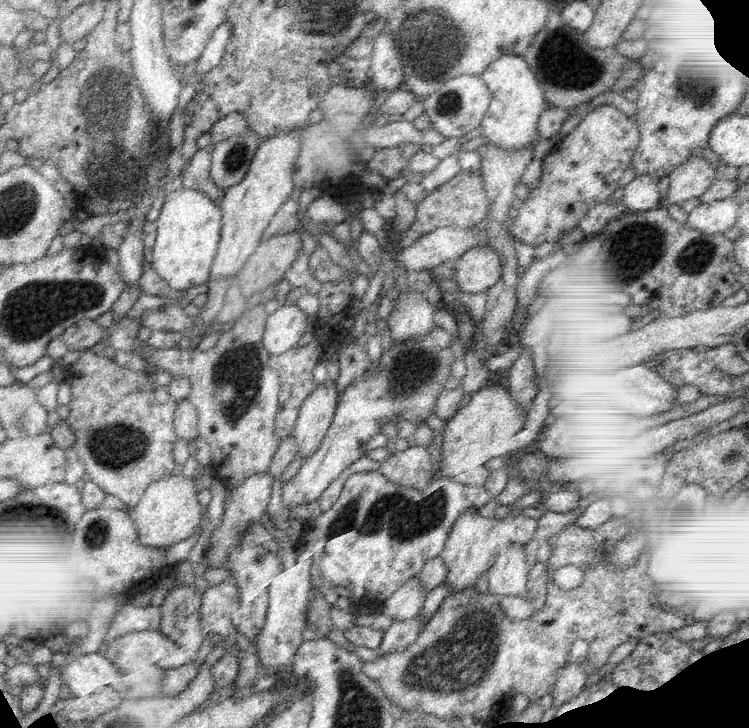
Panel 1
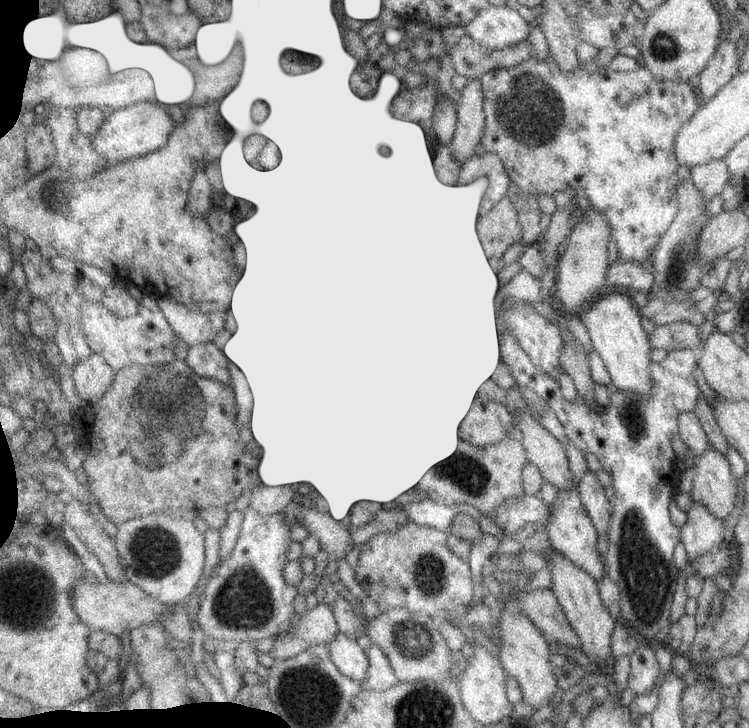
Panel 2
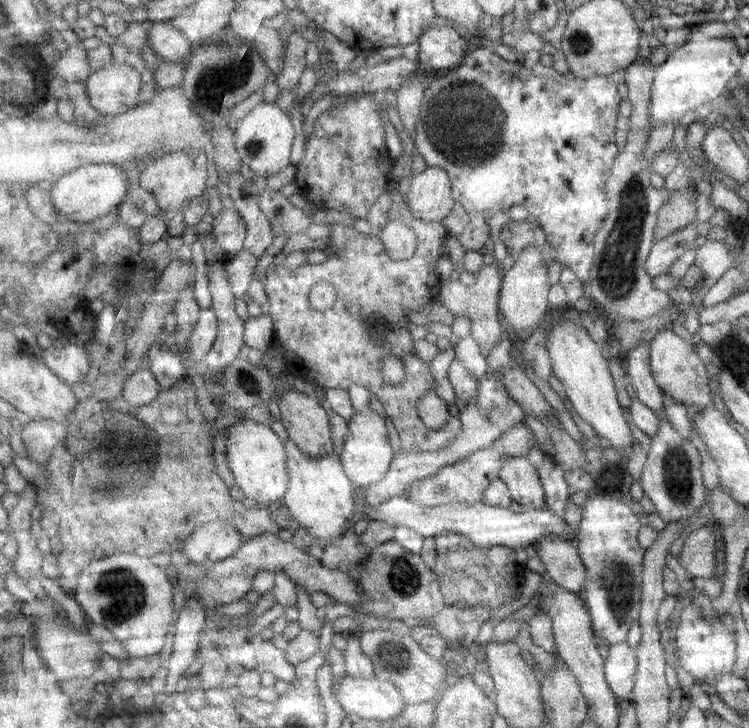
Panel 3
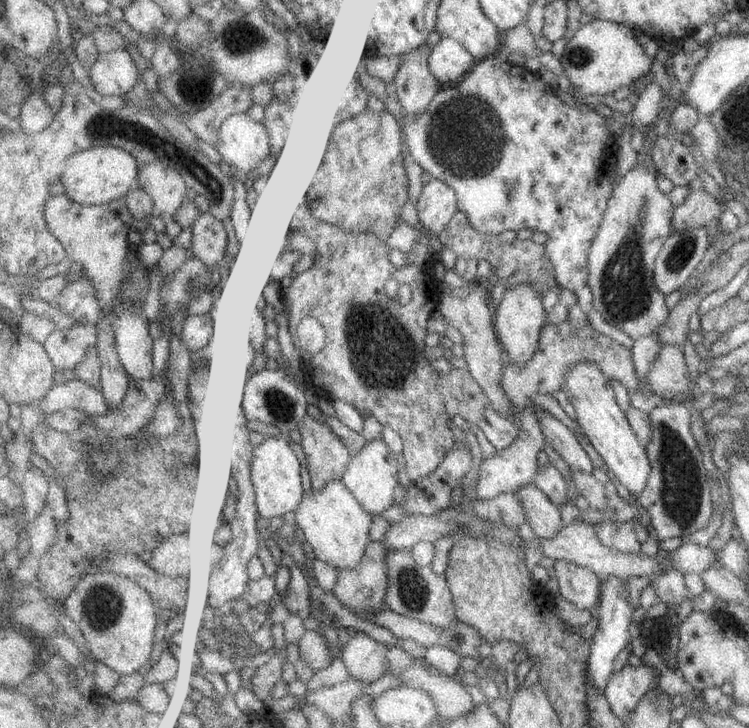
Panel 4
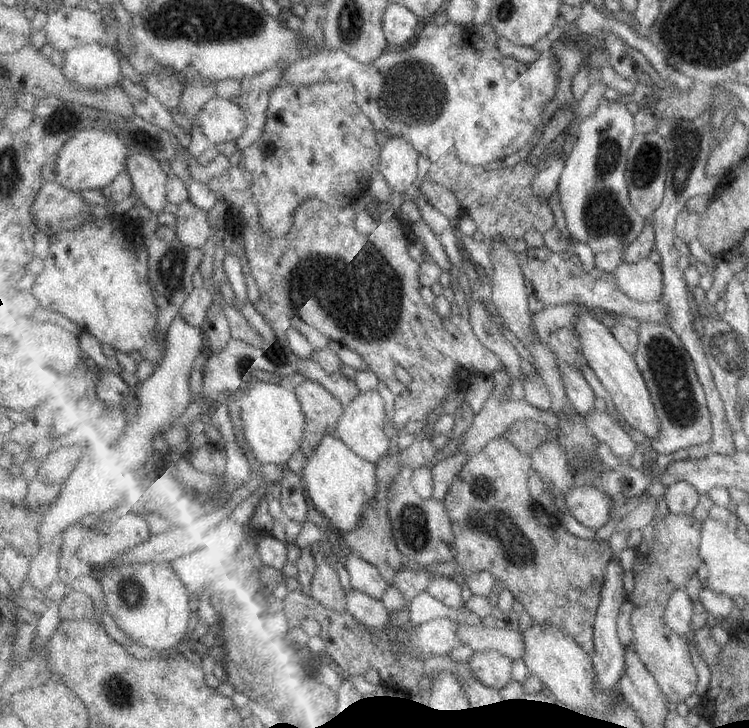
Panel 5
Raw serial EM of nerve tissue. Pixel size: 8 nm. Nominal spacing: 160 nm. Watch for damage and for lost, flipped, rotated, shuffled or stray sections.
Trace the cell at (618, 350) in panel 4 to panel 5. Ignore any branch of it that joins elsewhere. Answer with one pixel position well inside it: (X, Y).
(551, 278)

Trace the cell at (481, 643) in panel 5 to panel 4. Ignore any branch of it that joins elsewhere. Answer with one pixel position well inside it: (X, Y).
(454, 700)

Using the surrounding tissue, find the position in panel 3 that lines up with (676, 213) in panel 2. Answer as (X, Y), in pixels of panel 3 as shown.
(615, 206)

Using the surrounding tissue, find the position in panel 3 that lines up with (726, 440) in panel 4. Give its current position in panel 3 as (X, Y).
(722, 427)

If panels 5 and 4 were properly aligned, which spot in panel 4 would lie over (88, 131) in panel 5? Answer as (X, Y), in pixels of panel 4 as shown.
(116, 142)

